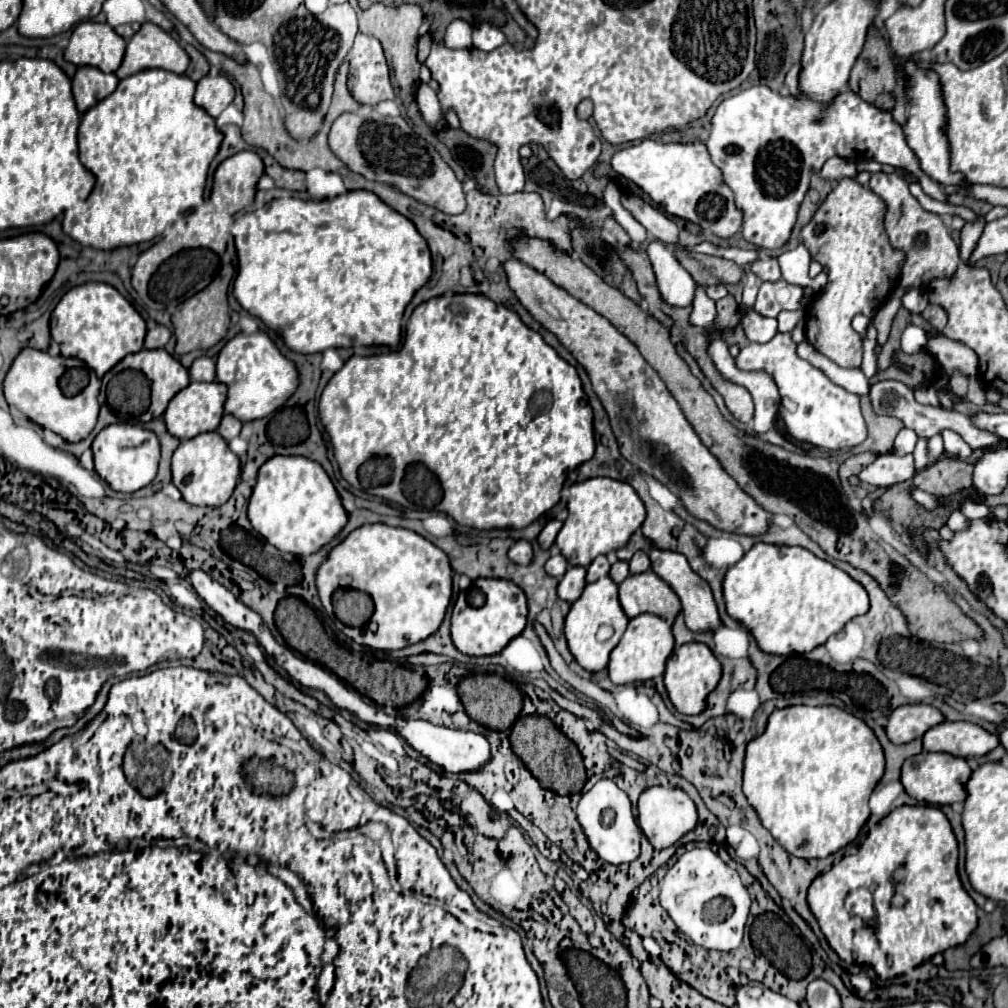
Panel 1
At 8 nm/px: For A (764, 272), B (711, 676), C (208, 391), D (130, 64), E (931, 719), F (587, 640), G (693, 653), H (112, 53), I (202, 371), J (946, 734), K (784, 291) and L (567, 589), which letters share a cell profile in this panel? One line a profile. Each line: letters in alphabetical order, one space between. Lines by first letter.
A
B G
C
D
E
F
H
I
J
K
L

